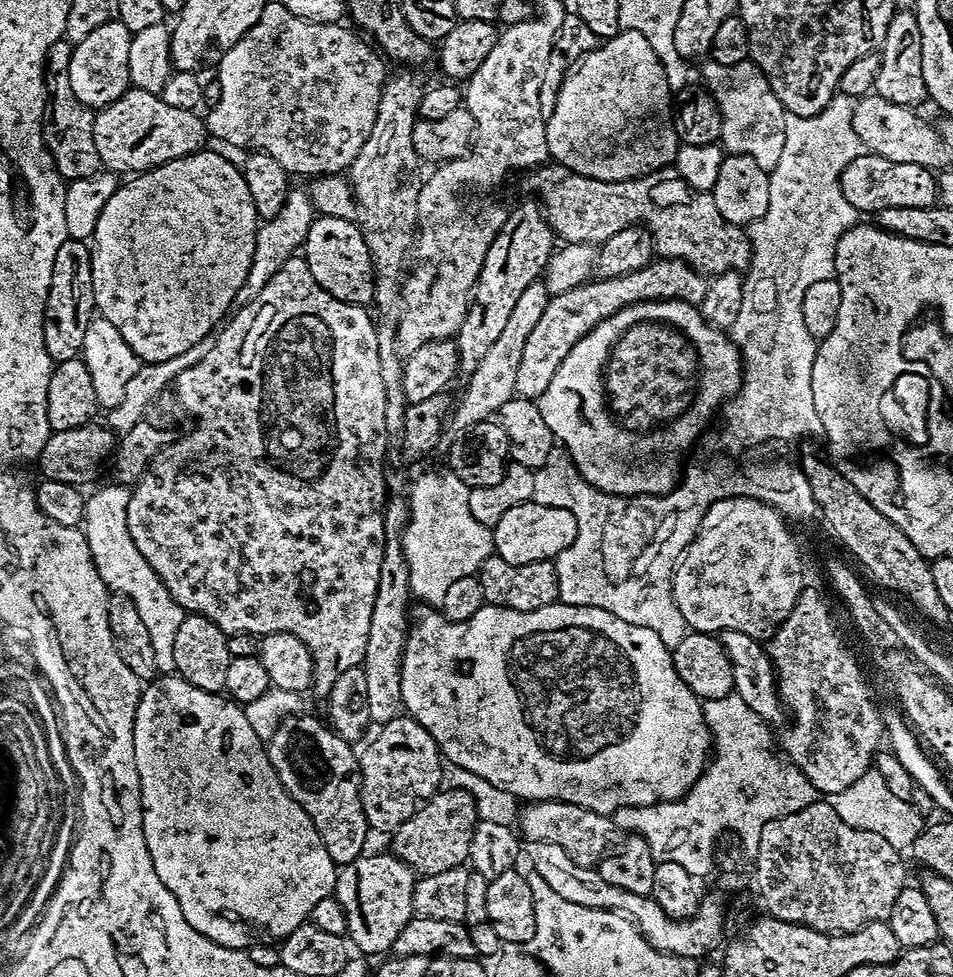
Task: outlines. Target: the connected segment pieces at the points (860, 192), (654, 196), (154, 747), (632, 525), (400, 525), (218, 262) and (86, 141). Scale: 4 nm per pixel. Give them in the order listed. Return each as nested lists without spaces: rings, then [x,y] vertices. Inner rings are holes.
[[[865,151],[858,158],[854,158],[854,162],[850,162],[850,166],[846,166],[846,170],[842,170],[840,185],[846,202],[850,202],[850,206],[854,206],[857,213],[860,214],[864,214],[864,212],[875,214],[882,210],[890,210],[890,206],[928,208],[931,204],[936,203],[936,172],[933,169],[914,166],[914,162],[890,162],[890,158],[875,156],[873,152],[869,151]]]
[[[655,175],[641,176],[635,181],[636,196],[648,209],[643,223],[652,234],[657,257],[684,260],[701,274],[720,276],[723,272],[740,272],[752,262],[748,233],[739,224],[726,222],[711,192],[695,192],[685,180],[656,180]]]
[[[164,674],[151,681],[141,691],[136,707],[134,762],[140,779],[140,805],[146,850],[150,854],[154,874],[158,874],[158,878],[162,878],[162,886],[166,886],[166,890],[170,890],[170,894],[178,898],[178,906],[182,906],[186,922],[190,922],[190,926],[194,926],[198,934],[210,938],[216,944],[241,950],[247,950],[261,942],[279,942],[311,917],[316,903],[335,893],[338,865],[332,861],[330,854],[326,854],[326,846],[322,846],[318,830],[314,830],[314,822],[310,822],[306,810],[302,810],[302,806],[298,806],[298,802],[294,802],[294,798],[290,798],[290,794],[282,786],[274,766],[270,766],[265,741],[260,740],[254,732],[247,722],[243,707],[235,700],[215,692],[198,690],[198,686],[190,686],[190,682],[175,674]]]
[[[723,435],[717,440],[716,449],[682,472],[671,492],[643,496],[617,496],[611,492],[603,492],[584,480],[567,452],[553,450],[543,466],[534,471],[532,500],[542,506],[558,506],[562,510],[570,510],[570,514],[574,514],[578,522],[578,534],[574,542],[570,542],[570,546],[566,546],[566,550],[562,550],[562,554],[558,554],[554,561],[558,576],[559,603],[585,610],[609,612],[614,614],[616,620],[630,622],[634,628],[654,630],[654,634],[662,638],[664,647],[668,650],[676,648],[678,642],[682,642],[690,629],[672,597],[672,571],[676,569],[676,563],[680,561],[686,546],[690,546],[690,542],[696,537],[700,520],[711,504],[725,500],[727,496],[751,496],[754,492],[748,475],[742,471],[742,462],[752,457],[753,445],[750,440]]]
[[[403,495],[387,497],[384,505],[384,553],[382,554],[382,568],[378,570],[378,594],[374,594],[374,614],[370,614],[370,638],[366,638],[366,654],[364,655],[363,669],[366,674],[366,689],[367,689],[367,709],[369,711],[369,718],[373,725],[379,726],[390,722],[394,718],[398,718],[404,712],[404,703],[402,702],[402,682],[400,681],[400,671],[402,670],[402,662],[404,661],[404,647],[408,645],[408,628],[406,627],[406,620],[404,624],[404,607],[407,606],[408,600],[413,595],[410,586],[410,570],[407,562],[403,556],[403,532],[408,522],[408,501]]]
[[[207,150],[194,152],[191,156],[171,160],[162,166],[133,175],[125,180],[128,181],[125,184],[123,181],[117,187],[116,192],[110,194],[110,202],[106,202],[106,206],[102,206],[102,214],[98,214],[98,226],[94,226],[94,234],[90,241],[94,302],[96,312],[104,316],[106,322],[114,322],[118,334],[122,334],[122,338],[126,338],[126,346],[130,346],[130,350],[134,350],[134,354],[141,362],[157,364],[166,362],[170,358],[178,358],[180,354],[186,354],[186,350],[194,347],[200,341],[207,341],[213,335],[217,325],[225,319],[226,313],[233,307],[233,300],[238,294],[239,288],[243,286],[244,279],[247,278],[247,271],[250,270],[251,258],[254,257],[258,217],[254,202],[250,198],[250,190],[246,187],[243,171],[237,165],[235,168],[226,157],[219,156],[216,152],[207,152]]]
[[[60,39],[50,46],[44,59],[44,87],[46,103],[44,106],[44,141],[48,155],[54,158],[54,166],[65,182],[85,180],[101,171],[98,149],[94,146],[94,112],[87,108],[74,94],[70,86],[70,58],[73,45],[69,40]]]

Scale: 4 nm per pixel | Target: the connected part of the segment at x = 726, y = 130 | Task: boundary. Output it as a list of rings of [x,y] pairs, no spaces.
[[[709,59],[704,66],[703,87],[712,95],[722,114],[719,143],[725,153],[754,158],[754,162],[758,162],[762,170],[771,172],[774,166],[778,166],[778,158],[782,158],[782,142],[786,142],[786,113],[774,90],[770,90],[766,74],[762,74],[762,70],[758,70],[751,59],[738,62],[734,66],[722,66]]]

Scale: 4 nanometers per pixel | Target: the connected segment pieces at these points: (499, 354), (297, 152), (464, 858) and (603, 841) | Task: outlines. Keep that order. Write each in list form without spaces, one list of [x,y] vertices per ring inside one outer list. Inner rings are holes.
[[[543,279],[535,280],[530,286],[526,286],[526,290],[522,290],[522,298],[518,298],[514,311],[506,321],[506,330],[502,330],[501,336],[490,346],[482,362],[478,362],[478,370],[467,375],[468,386],[460,401],[457,404],[455,401],[446,424],[449,433],[464,433],[475,423],[482,423],[483,420],[495,417],[500,408],[506,406],[506,402],[510,402],[516,396],[518,366],[522,362],[522,350],[526,346],[526,338],[530,338],[530,330],[534,330],[538,318],[542,318],[542,310],[546,310],[549,299],[548,286]]]
[[[269,2],[262,10],[262,18],[258,18],[258,22],[254,22],[254,26],[250,26],[250,30],[246,30],[246,34],[238,38],[238,42],[234,42],[234,46],[230,46],[230,50],[226,50],[226,54],[220,59],[218,65],[218,71],[220,71],[218,79],[222,86],[220,100],[204,116],[209,137],[236,148],[244,148],[243,150],[270,154],[292,176],[300,174],[304,176],[303,178],[310,178],[316,175],[339,175],[347,171],[358,156],[359,150],[365,145],[366,138],[369,137],[370,130],[373,129],[375,119],[378,117],[379,99],[382,98],[386,73],[384,74],[385,61],[381,53],[363,35],[357,34],[351,27],[348,27],[349,29],[344,27],[343,23],[310,22],[306,18],[298,18],[298,14],[290,14],[290,10],[286,10],[286,6],[282,6],[279,2]]]
[[[444,788],[432,795],[432,799],[418,809],[402,826],[391,833],[391,855],[412,867],[420,876],[438,874],[442,870],[454,870],[468,864],[470,838],[474,838],[477,822],[476,803],[466,790]]]
[[[533,799],[525,804],[528,805],[525,808],[523,805],[518,812],[518,832],[525,841],[541,840],[554,846],[562,846],[562,850],[566,850],[572,861],[587,868],[596,868],[613,847],[611,844],[614,825],[603,812],[586,810],[582,806],[574,806],[561,800]]]

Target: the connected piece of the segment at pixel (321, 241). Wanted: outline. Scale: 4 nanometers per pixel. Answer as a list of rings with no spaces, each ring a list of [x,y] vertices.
[[[317,215],[305,236],[302,255],[310,266],[310,274],[314,274],[314,282],[318,282],[322,290],[342,302],[365,306],[373,303],[376,295],[376,269],[359,223],[346,218]]]

